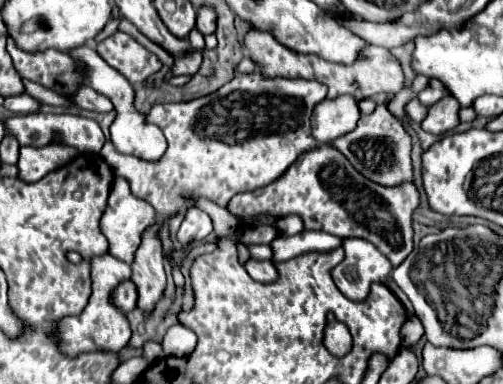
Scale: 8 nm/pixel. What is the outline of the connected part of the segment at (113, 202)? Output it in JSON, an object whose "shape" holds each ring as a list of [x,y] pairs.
{"shape":[[[119,179],[117,185],[113,185],[109,201],[107,201],[107,209],[105,215],[101,217],[101,231],[109,241],[109,255],[117,257],[119,261],[125,263],[133,263],[133,253],[137,251],[137,247],[141,245],[141,237],[143,231],[147,227],[155,225],[155,217],[153,217],[153,207],[147,201],[141,201],[137,197],[133,197],[133,193],[129,191],[127,181]]]}

